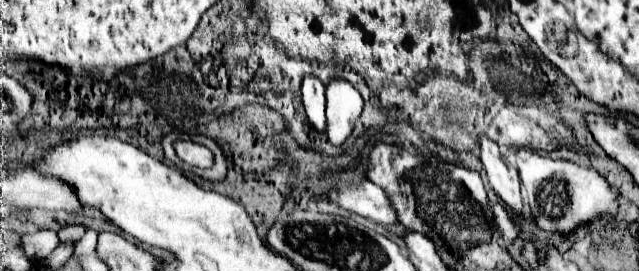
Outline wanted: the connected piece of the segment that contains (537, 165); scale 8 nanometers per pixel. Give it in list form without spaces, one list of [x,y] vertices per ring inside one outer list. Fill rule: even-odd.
[[[517,150],[517,170],[527,188],[531,214],[535,216],[537,226],[545,232],[571,232],[577,224],[595,220],[607,212],[613,214],[617,210],[613,188],[593,168],[585,168],[567,160],[553,160],[537,154],[535,150]]]

